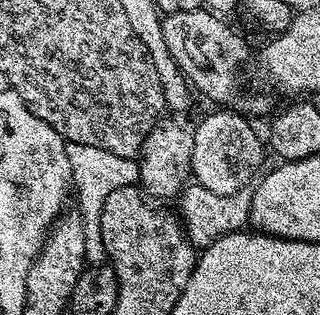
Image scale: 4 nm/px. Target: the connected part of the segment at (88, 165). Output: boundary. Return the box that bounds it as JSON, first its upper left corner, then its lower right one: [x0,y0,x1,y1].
[68,144,140,266]

